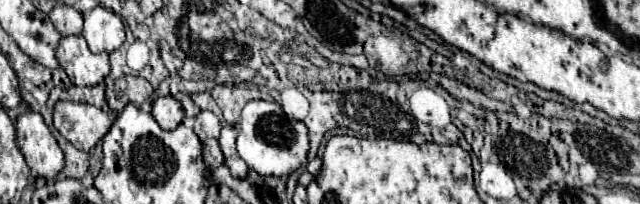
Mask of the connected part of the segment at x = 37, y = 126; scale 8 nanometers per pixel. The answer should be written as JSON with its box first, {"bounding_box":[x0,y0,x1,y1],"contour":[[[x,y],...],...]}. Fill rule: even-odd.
{"bounding_box":[16,111,62,177],"contour":[[[26,111],[16,119],[16,143],[34,175],[54,177],[62,171],[62,149],[40,113]]]}

